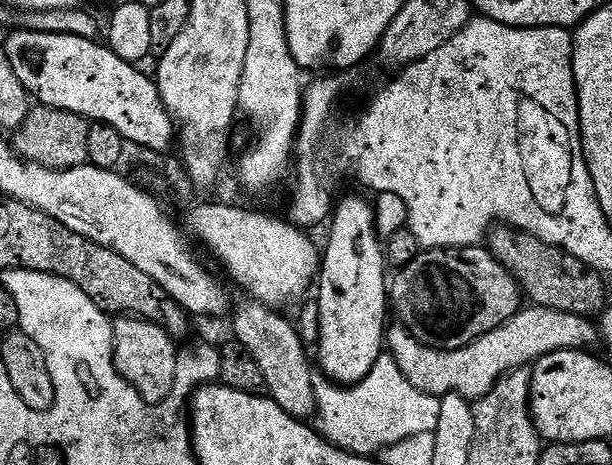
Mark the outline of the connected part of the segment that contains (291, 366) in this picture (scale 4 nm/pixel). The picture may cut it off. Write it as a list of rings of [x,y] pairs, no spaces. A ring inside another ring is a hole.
[[[245,301],[245,304],[234,310],[233,331],[236,342],[244,345],[255,357],[255,365],[259,365],[265,378],[265,389],[268,398],[274,399],[279,409],[286,411],[291,417],[309,421],[317,414],[317,383],[313,379],[311,355],[305,352],[305,343],[301,335],[284,319],[284,314],[274,308],[265,307],[256,301]]]

